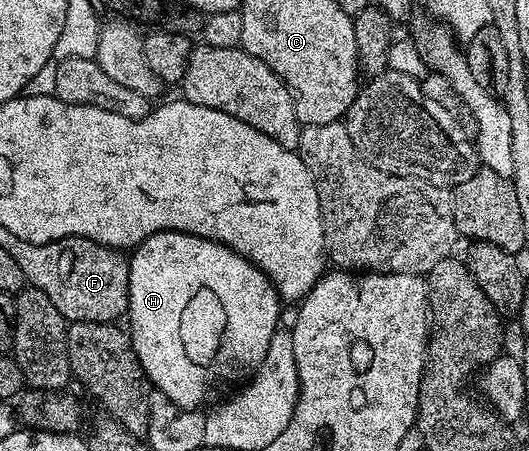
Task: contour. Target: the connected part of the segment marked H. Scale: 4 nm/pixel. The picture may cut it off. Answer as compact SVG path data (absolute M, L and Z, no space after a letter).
M172 229L143 239L143 243L132 250L129 257L129 311L127 314L129 325L127 324L127 332L130 339L133 340L135 355L143 367L146 377L149 378L150 386L156 392L167 395L167 399L171 399L171 403L184 409L200 410L205 407L201 405L210 404L209 406L212 406L218 398L230 392L229 385L238 384L237 386L240 386L242 383L248 382L249 378L257 372L259 363L263 363L263 355L267 355L267 346L271 344L271 335L279 332L277 320L281 317L281 308L283 308L283 302L278 297L277 289L269 280L268 275L259 267L252 265L243 255L231 251L226 245L219 244L218 241L203 239L199 235L190 233L180 233Z

